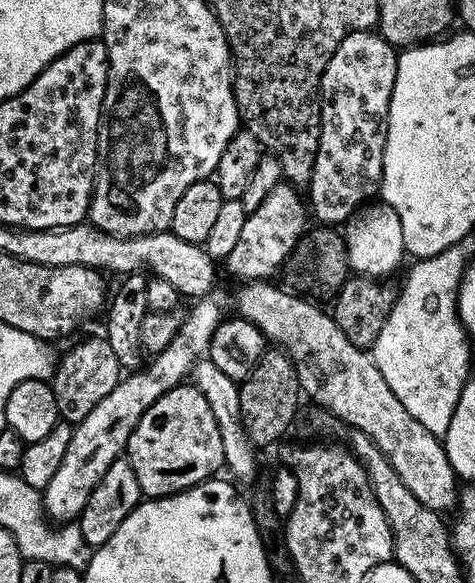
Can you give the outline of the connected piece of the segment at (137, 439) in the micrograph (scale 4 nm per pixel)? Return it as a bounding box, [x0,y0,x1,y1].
[125,383,224,498]

